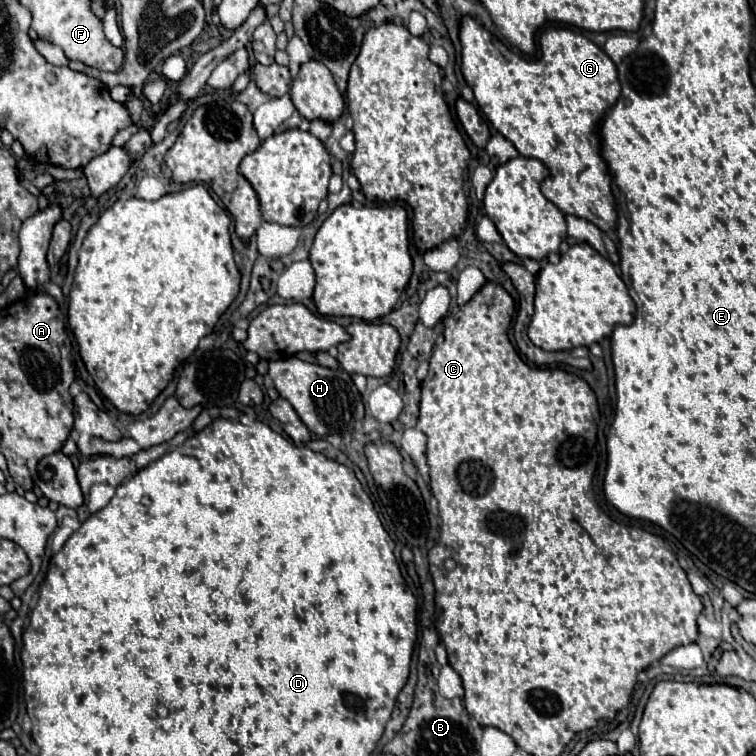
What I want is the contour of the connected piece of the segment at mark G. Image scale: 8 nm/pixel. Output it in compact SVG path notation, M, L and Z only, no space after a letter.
M461 16L459 26L459 42L461 42L461 72L465 82L471 86L479 108L485 118L499 130L507 140L511 140L521 156L541 160L549 176L541 184L541 192L547 200L551 200L561 212L585 218L599 226L603 232L609 232L617 224L615 200L611 194L611 176L607 172L605 162L601 160L597 126L607 108L615 104L621 94L621 86L617 80L617 68L611 58L595 46L585 36L567 30L567 28L547 28L543 32L543 52L541 58L523 58L517 52L509 52L509 48L491 36L473 16Z

